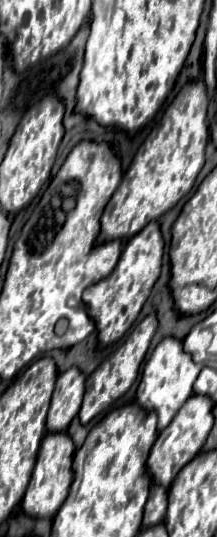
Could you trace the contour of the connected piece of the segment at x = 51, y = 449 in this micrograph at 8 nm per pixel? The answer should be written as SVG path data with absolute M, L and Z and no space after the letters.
M47 432L45 434L39 454L37 454L35 470L31 474L31 482L27 486L27 492L25 492L23 504L21 504L29 516L53 518L57 514L57 510L63 504L63 500L69 492L69 486L73 482L73 470L71 470L73 452L75 452L75 444L67 432Z

